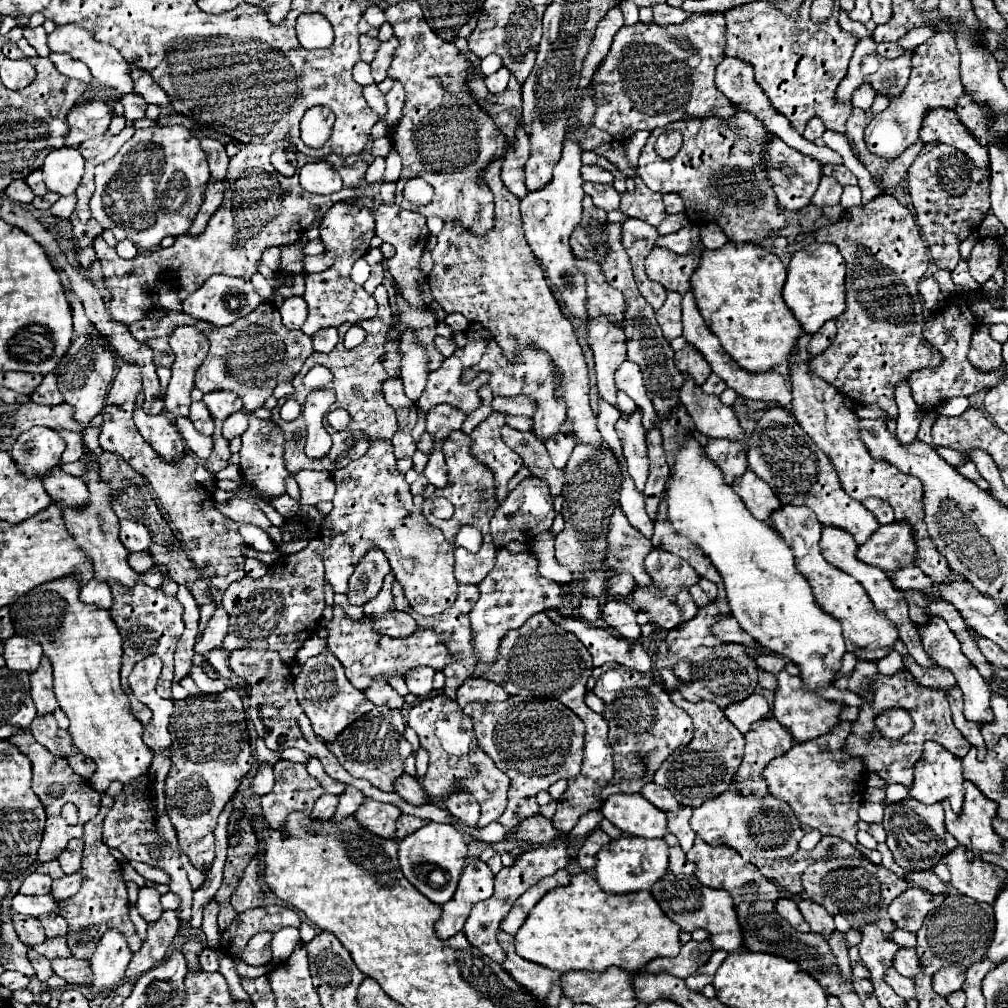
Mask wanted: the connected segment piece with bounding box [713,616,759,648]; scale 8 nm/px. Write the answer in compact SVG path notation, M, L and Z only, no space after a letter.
M733 616L717 620L717 624L713 624L713 634L723 642L737 642L747 648L759 648L759 644L747 632L741 630L741 626L737 624L737 620L733 620Z

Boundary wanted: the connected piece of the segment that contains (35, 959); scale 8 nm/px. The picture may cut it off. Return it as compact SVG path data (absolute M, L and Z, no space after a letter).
M29 950L29 960L31 960L33 968L35 968L35 976L37 976L41 982L45 982L45 980L49 980L49 978L53 976L51 962L49 962L45 956L37 954L35 950Z

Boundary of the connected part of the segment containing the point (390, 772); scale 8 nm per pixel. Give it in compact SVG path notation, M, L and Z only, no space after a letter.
M375 706L371 712L361 716L351 724L333 744L327 744L337 756L341 766L353 776L369 780L375 788L383 792L395 792L395 780L403 774L403 762L413 752L411 744L405 740L405 720L401 710L391 710L387 706Z

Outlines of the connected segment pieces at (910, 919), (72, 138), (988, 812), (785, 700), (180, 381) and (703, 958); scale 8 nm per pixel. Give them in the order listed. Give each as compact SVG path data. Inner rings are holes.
M907 888L901 896L897 896L897 900L893 900L887 908L889 918L897 924L899 930L907 930L907 932L917 932L925 920L925 916L941 906L941 902L945 900L945 896L935 896L929 894L921 888Z
M87 100L75 104L67 114L69 134L65 138L67 148L77 148L83 140L91 136L103 136L113 118L111 106L107 100Z
M965 782L965 804L963 814L957 816L949 802L943 802L947 832L967 850L969 860L983 852L1003 852L1003 840L995 834L991 820L997 816L997 804L985 798L973 782Z
M781 670L777 674L779 680L779 688L775 692L775 706L773 706L773 716L779 724L783 724L797 742L809 742L815 740L823 734L827 734L833 726L837 726L839 714L845 708L845 704L839 702L831 702L831 700L823 700L821 696L813 696L813 692L805 692L801 688L801 678L797 676L789 676L785 670Z
M179 326L171 334L169 344L175 352L175 364L171 368L173 378L165 396L165 410L175 418L187 418L191 406L189 394L193 390L193 376L209 352L209 340L195 326Z
M691 940L691 942L681 946L679 956L675 956L675 958L655 958L645 966L645 970L653 972L653 974L667 972L667 974L673 974L677 978L687 978L701 964L705 964L709 960L711 952L713 952L713 948L711 948L709 940L703 940L703 942Z

